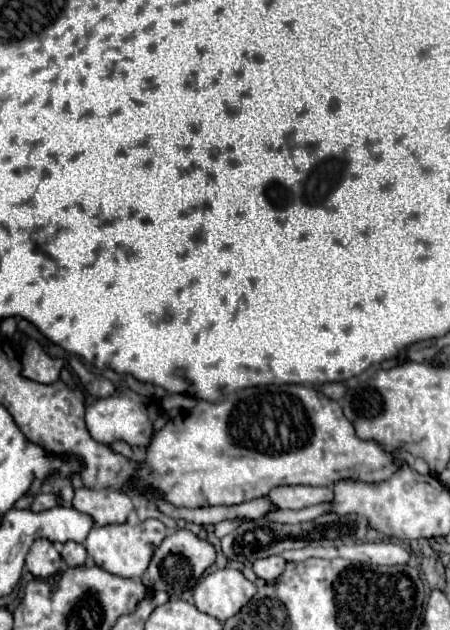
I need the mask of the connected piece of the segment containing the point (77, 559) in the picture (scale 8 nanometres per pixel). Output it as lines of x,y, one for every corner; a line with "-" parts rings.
64,542
62,550
62,560
70,566
70,568
76,568
76,566
82,566
86,562
86,548
78,542

